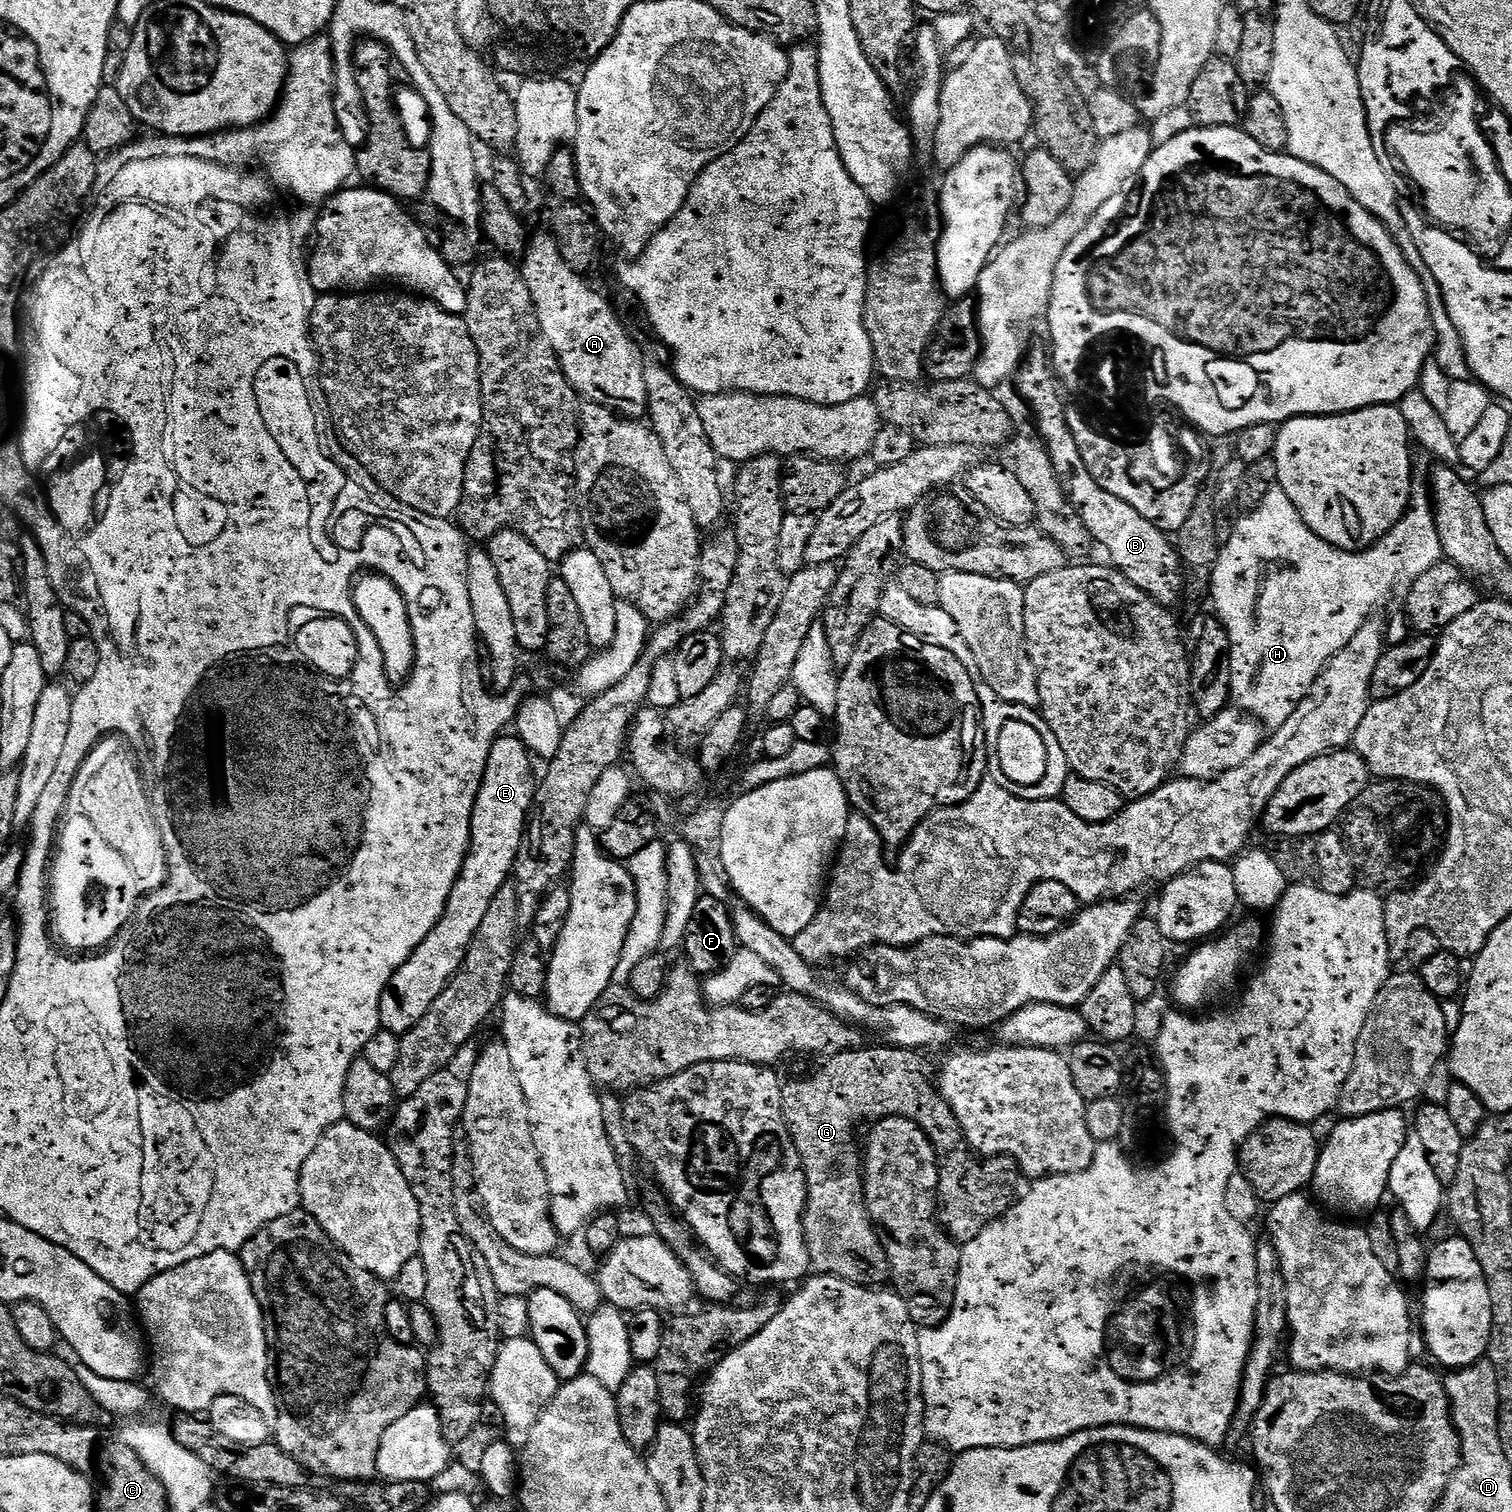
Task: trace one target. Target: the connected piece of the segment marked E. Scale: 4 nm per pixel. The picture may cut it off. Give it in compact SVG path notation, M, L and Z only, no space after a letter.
M502 734L492 744L486 774L474 802L468 856L464 859L459 878L454 882L444 916L436 923L434 930L426 934L412 957L393 974L382 994L380 1026L383 1031L403 1034L422 1022L426 1010L434 1006L442 990L469 959L467 948L490 902L513 875L532 802L536 798L537 781L532 780L533 754L516 734L508 735Z

